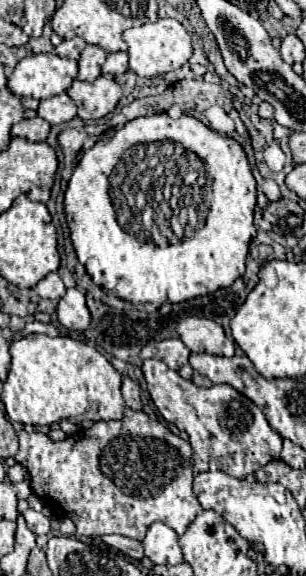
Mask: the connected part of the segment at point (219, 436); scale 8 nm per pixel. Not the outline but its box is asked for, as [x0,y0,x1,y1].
[142,358,282,480]

